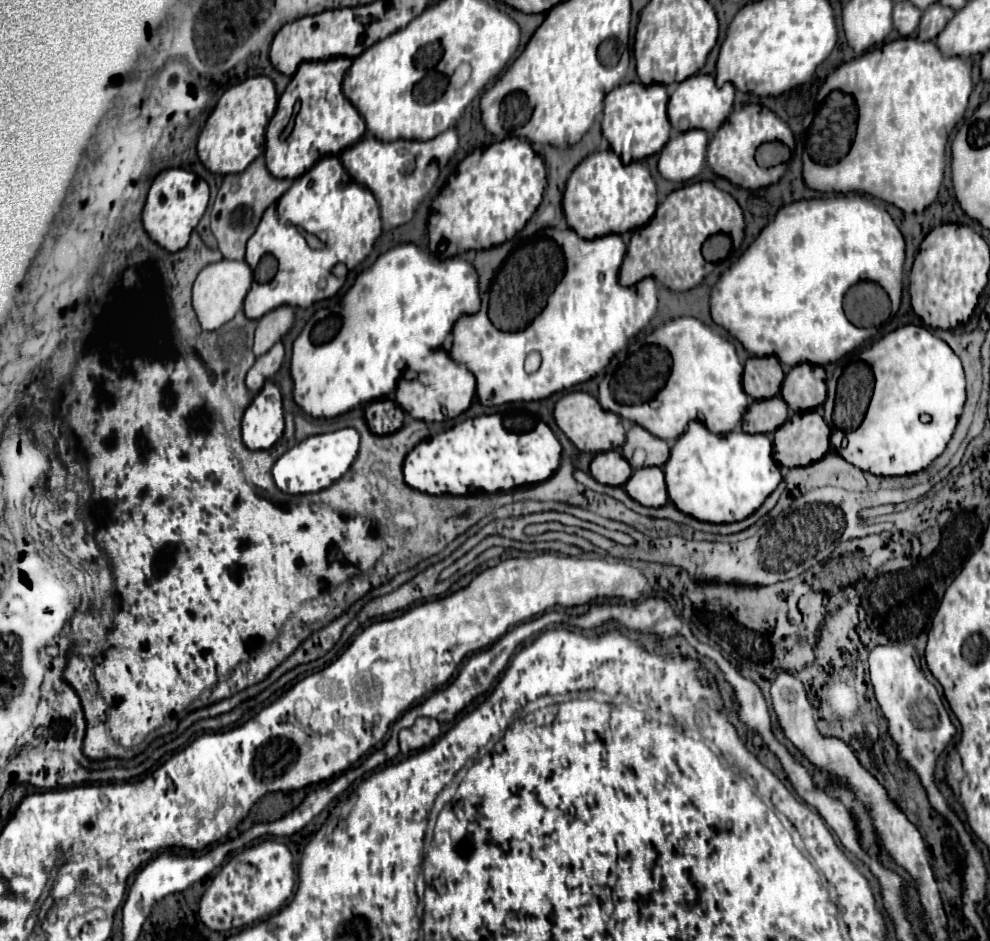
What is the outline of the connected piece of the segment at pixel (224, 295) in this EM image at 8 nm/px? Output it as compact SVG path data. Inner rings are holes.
M220 260L214 264L208 264L206 268L200 270L194 290L192 290L192 306L198 316L198 322L202 330L218 330L222 324L230 322L236 312L242 308L244 296L248 288L252 286L252 268L244 260Z

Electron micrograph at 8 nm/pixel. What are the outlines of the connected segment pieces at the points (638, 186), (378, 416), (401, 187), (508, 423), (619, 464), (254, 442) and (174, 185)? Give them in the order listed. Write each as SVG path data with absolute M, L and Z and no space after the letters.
M612 150L594 152L586 156L570 174L562 198L562 208L568 226L586 240L608 234L632 232L648 224L648 220L656 212L656 206L656 184L648 168L640 162L632 162L626 166Z
M376 400L366 406L366 422L374 434L392 434L402 428L404 412L392 400Z
M450 128L432 140L394 140L384 144L378 138L360 138L340 154L340 160L350 176L376 196L382 212L382 226L384 230L392 230L410 222L416 206L430 192L456 148L458 136L456 130Z
M490 414L468 418L420 442L404 460L404 482L420 492L472 496L516 490L548 480L560 466L562 446L554 432L532 414Z
M616 450L600 452L594 456L590 464L590 474L600 482L608 486L624 486L626 480L632 474L630 464L624 460L624 456Z
M266 382L244 412L242 440L250 450L272 448L284 432L282 396L274 382Z
M182 168L164 170L154 178L154 182L150 186L148 200L146 200L146 206L142 212L144 230L148 232L148 236L154 242L158 242L168 252L178 252L188 244L192 230L196 228L202 214L206 212L208 198L210 198L208 184L202 178L198 178L196 174L186 172Z

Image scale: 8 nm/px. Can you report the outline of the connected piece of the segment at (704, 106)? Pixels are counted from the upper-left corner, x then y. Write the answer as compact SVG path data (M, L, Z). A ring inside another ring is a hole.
M708 74L690 76L688 80L680 82L678 88L674 90L674 94L670 96L668 120L670 120L672 128L678 132L698 128L708 134L714 134L720 128L720 124L724 124L724 120L730 116L732 102L734 102L734 86L732 84L724 84L722 88L718 88L714 82L714 76L708 76Z

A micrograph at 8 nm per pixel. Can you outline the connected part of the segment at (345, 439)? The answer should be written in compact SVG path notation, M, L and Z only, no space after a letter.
M342 428L336 432L310 436L298 442L294 448L282 454L272 468L276 486L286 494L310 494L310 492L320 492L328 488L352 466L358 452L358 442L360 442L360 436L354 428Z

